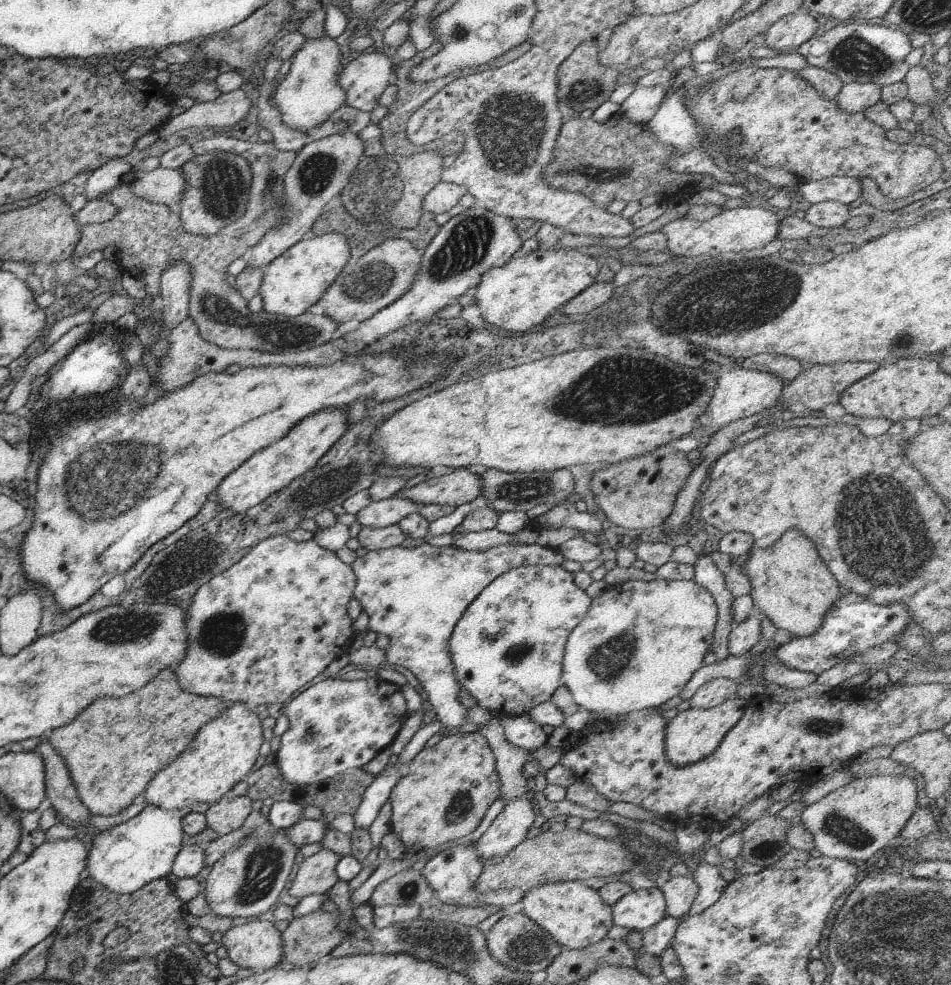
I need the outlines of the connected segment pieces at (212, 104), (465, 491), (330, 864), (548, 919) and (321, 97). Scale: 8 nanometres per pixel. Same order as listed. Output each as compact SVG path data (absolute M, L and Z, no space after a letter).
M236 89L211 101L196 103L180 115L171 117L166 123L170 128L202 126L205 128L226 128L246 118L255 103L244 90Z
M465 467L459 468L451 474L424 480L411 488L404 487L396 494L396 496L407 498L408 500L412 500L412 502L423 505L448 505L458 507L461 504L468 504L468 502L476 500L476 498L482 494L483 488L479 475L476 474L473 469Z
M328 848L306 857L299 865L288 895L304 898L308 895L323 895L338 882L336 865L341 857Z
M585 881L546 882L526 891L522 898L523 913L542 926L564 949L580 950L600 942L613 928L611 908L602 902L600 890Z
M326 31L321 37L305 38L291 60L290 71L282 82L276 82L276 90L271 95L273 106L280 112L280 120L288 128L303 133L326 122L346 100L344 90L338 86L338 74L343 65L336 38L329 37Z

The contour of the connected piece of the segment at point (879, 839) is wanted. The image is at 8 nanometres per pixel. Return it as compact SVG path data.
M908 774L858 775L807 806L799 820L812 834L813 846L822 857L859 863L868 861L879 850L890 846L905 828L917 808L917 784Z

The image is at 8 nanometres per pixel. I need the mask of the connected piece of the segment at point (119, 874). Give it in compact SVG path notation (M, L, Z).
M148 803L134 818L112 828L96 829L89 840L85 877L118 894L130 894L156 878L166 878L172 874L174 858L184 848L182 820L192 812L191 807L169 811Z

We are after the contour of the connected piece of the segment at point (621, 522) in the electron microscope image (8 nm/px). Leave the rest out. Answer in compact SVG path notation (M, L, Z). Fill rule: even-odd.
M663 445L636 459L614 463L608 469L596 471L590 490L612 524L626 530L644 531L666 522L692 472L685 453Z

